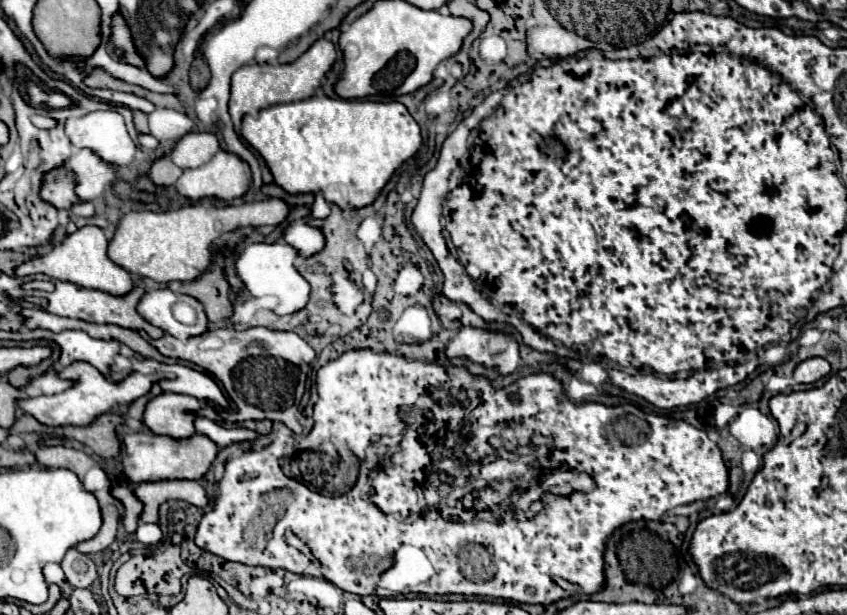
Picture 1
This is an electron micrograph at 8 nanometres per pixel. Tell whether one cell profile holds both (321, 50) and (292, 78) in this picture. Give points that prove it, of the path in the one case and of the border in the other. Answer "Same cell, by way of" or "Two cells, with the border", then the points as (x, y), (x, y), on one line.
Same cell, by way of (304, 61)

